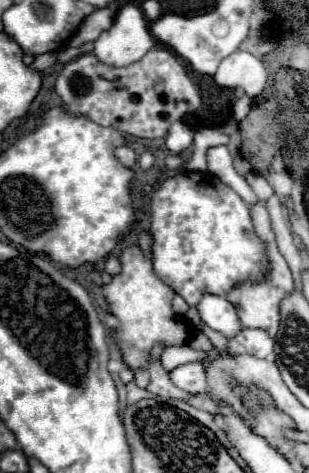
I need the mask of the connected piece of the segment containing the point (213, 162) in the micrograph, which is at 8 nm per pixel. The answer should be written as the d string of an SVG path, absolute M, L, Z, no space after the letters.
M213 147L207 151L207 163L209 163L209 171L219 177L223 183L227 183L229 187L233 187L247 205L255 205L259 199L255 197L255 193L251 191L251 187L247 185L247 181L235 171L233 167L233 155L229 153L227 147Z

